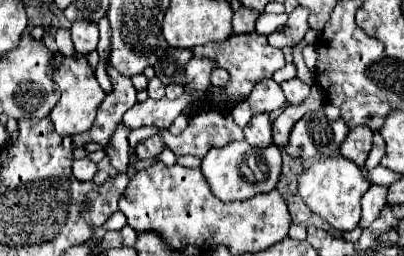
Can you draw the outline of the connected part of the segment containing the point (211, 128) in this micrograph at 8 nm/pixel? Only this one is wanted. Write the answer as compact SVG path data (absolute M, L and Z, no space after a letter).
M207 112L189 118L183 134L173 136L168 129L161 132L163 142L177 154L193 154L205 158L211 148L221 148L233 140L243 140L243 130L233 122L231 114Z

